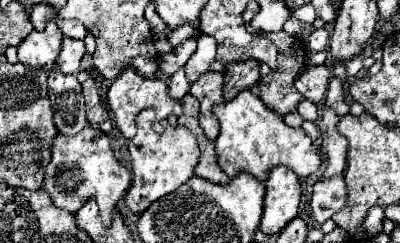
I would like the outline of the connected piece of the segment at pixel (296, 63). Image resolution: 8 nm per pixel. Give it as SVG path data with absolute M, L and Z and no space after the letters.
M260 31L260 33L278 47L278 65L268 75L260 77L256 85L258 95L268 107L272 107L280 115L294 113L298 103L304 99L296 91L294 79L306 65L306 49L298 39L290 37L286 31L278 33Z

